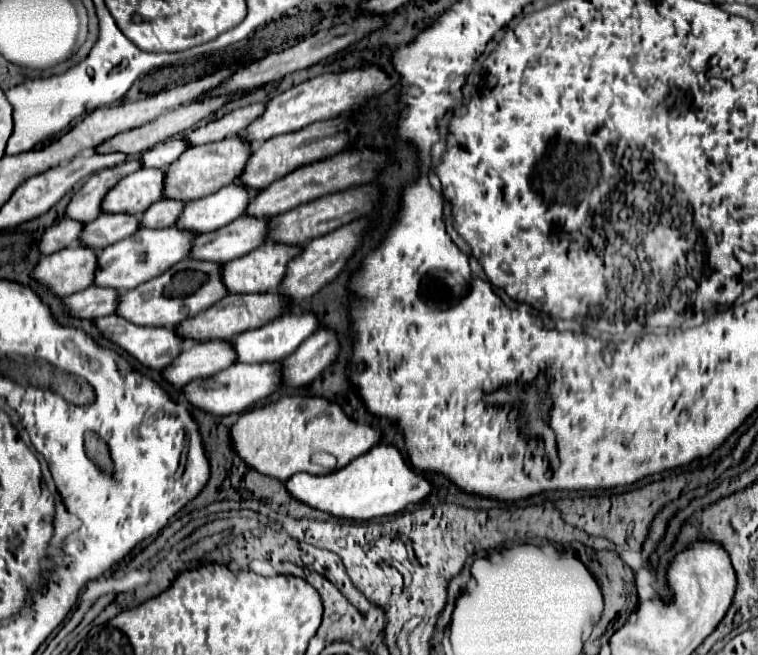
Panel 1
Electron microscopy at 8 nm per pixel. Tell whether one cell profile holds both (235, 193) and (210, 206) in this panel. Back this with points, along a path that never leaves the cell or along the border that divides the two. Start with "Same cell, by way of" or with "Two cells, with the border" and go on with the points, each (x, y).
Same cell, by way of (222, 199)

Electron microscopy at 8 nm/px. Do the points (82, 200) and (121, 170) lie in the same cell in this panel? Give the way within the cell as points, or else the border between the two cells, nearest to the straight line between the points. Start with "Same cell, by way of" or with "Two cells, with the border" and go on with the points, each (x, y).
Same cell, by way of (84, 200)

